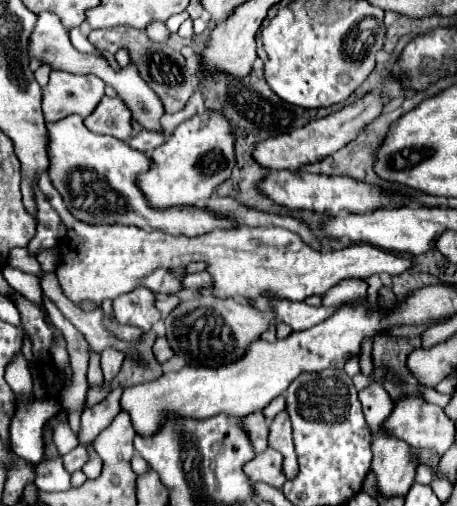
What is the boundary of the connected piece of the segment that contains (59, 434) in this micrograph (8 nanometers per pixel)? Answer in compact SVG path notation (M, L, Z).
M66 422L56 426L56 430L54 430L54 444L56 444L60 454L68 454L78 444L74 432L70 432L70 426Z

